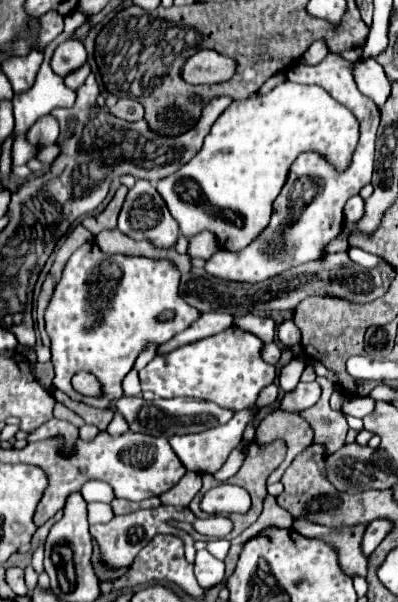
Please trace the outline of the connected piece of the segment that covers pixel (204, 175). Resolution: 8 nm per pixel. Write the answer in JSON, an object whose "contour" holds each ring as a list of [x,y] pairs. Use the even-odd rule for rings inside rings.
{"contour":[[[287,80],[275,86],[265,96],[235,100],[229,108],[225,108],[225,112],[217,118],[211,132],[207,134],[201,152],[197,152],[197,156],[189,160],[185,168],[177,170],[173,176],[159,180],[157,192],[165,200],[171,216],[179,222],[181,234],[193,238],[195,234],[209,230],[217,236],[221,248],[241,250],[269,224],[271,204],[281,192],[289,168],[301,152],[319,150],[331,164],[345,168],[345,164],[349,164],[353,148],[357,146],[357,136],[359,136],[357,118],[343,104],[333,100],[319,86],[303,86]]]}

